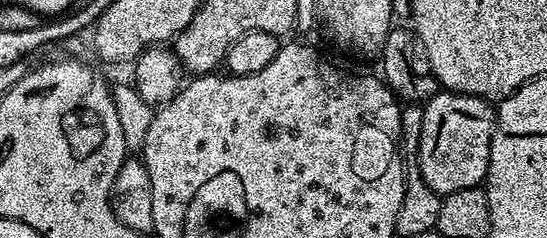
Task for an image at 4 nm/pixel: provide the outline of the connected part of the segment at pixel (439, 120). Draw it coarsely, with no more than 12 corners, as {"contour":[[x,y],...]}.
{"contour":[[441,89],[423,103],[420,171],[441,196],[488,177],[496,110]]}

